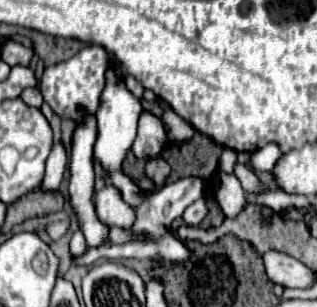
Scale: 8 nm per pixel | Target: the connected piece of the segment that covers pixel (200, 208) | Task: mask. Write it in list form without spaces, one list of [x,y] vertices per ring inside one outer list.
[[[196,199],[192,205],[186,207],[186,211],[182,215],[186,225],[198,225],[204,217],[206,217],[206,201],[204,199]]]

